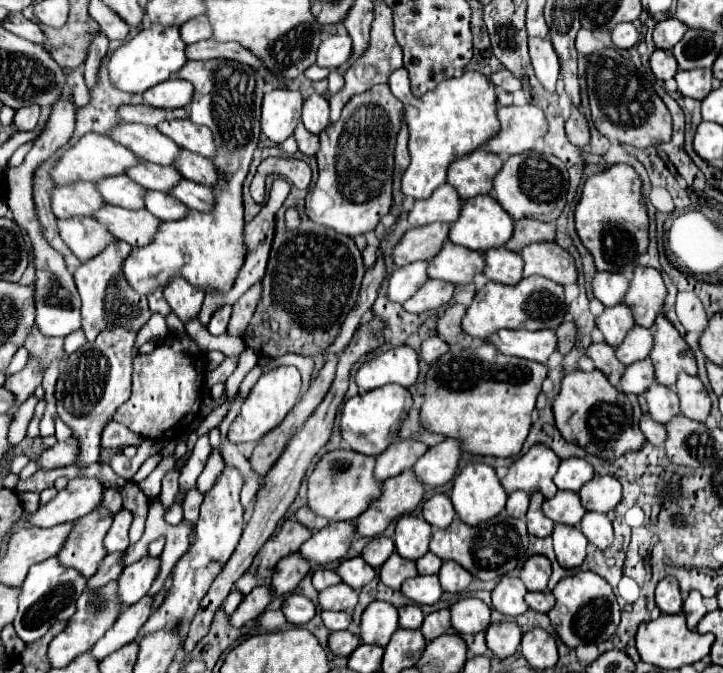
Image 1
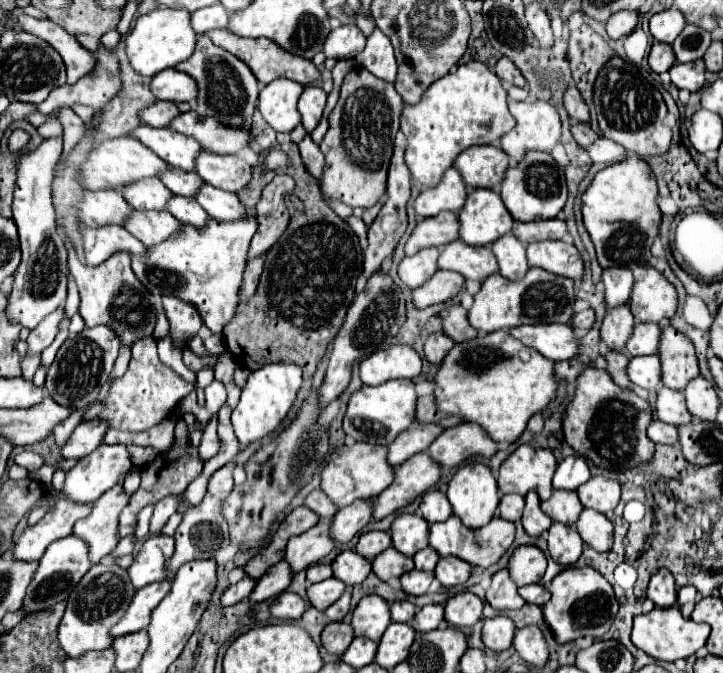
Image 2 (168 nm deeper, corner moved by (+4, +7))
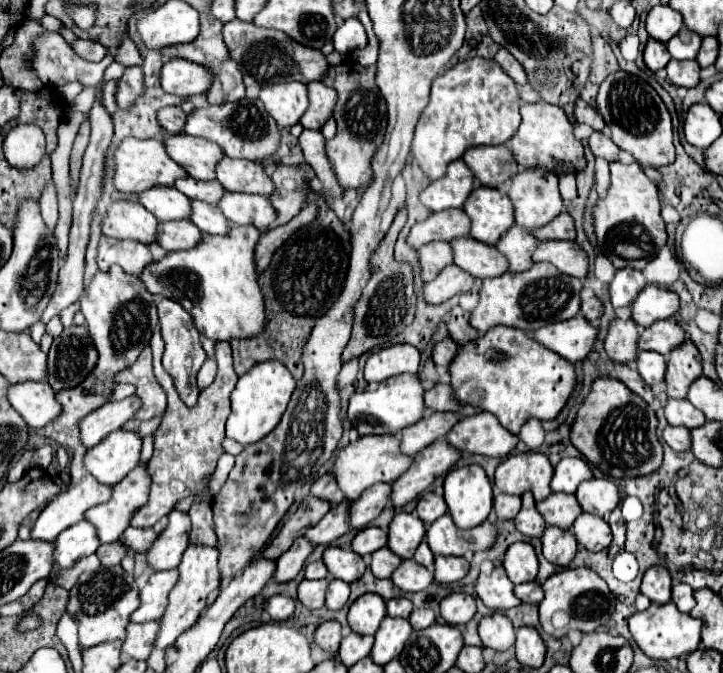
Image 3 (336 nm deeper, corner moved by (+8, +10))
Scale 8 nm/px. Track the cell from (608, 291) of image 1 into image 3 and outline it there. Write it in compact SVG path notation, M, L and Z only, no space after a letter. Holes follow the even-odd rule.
M622 268L622 270L618 270L614 280L610 282L612 306L614 308L630 306L646 284L648 282L646 282L646 278L644 278L644 274L640 270L634 270L634 268Z

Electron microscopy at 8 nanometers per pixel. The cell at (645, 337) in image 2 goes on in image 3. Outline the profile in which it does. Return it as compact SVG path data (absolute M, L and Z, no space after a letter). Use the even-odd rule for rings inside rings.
M658 320L640 334L640 350L654 350L668 356L676 346L682 346L688 336L682 326L674 320Z

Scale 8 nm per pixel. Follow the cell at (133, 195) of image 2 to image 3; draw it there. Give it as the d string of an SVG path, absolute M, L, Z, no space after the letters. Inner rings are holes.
M176 188L146 190L140 194L140 204L150 210L158 222L190 218L190 200Z

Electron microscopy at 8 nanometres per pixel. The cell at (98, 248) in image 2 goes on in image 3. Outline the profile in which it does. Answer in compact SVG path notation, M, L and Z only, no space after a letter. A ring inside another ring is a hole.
M102 236L98 248L98 266L100 270L110 270L110 266L122 266L130 276L140 276L142 270L152 262L148 246L132 240L116 240Z

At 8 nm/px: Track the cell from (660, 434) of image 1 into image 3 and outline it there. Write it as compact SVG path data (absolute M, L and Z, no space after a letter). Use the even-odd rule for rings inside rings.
M668 426L662 434L664 442L672 448L672 450L690 450L690 430L682 428L682 426Z

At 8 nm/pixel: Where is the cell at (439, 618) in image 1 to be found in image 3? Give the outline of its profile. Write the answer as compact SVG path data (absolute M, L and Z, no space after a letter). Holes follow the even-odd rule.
M416 608L412 614L410 614L410 624L412 624L412 628L414 630L424 630L424 628L428 628L428 626L432 626L434 622L436 622L436 614L434 614L434 610L430 610L430 608Z

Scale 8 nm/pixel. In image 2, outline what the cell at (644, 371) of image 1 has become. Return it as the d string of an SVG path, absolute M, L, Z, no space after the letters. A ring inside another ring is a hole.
M656 355L634 357L628 365L628 379L648 391L656 391L660 385L660 361Z

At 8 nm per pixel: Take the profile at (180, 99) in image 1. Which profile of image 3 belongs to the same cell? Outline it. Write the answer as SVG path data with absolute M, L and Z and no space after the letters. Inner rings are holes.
M172 58L162 68L162 88L170 94L188 98L206 92L208 86L212 86L212 74L208 74L204 66L196 66L196 62Z

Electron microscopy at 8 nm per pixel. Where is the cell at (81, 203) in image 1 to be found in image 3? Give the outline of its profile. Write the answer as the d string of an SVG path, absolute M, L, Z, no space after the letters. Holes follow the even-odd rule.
M116 202L110 206L106 214L102 232L104 236L110 238L154 244L158 232L158 220L142 204Z

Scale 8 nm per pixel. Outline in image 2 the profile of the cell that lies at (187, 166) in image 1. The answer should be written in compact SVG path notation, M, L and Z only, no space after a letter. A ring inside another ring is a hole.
M202 151L196 157L194 173L204 181L224 191L238 191L250 181L252 167L234 155L216 155Z

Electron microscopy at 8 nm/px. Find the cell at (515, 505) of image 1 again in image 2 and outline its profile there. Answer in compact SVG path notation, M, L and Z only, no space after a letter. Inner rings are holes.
M504 495L500 499L500 505L498 505L500 517L504 517L508 521L518 521L522 517L522 509L524 509L524 497L522 495Z

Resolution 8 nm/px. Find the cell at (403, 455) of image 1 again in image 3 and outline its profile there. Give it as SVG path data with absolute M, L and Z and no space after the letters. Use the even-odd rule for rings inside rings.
M452 412L426 414L420 422L402 430L402 444L400 444L402 452L414 456L434 440L444 438L456 422L460 422L460 414L452 414Z

